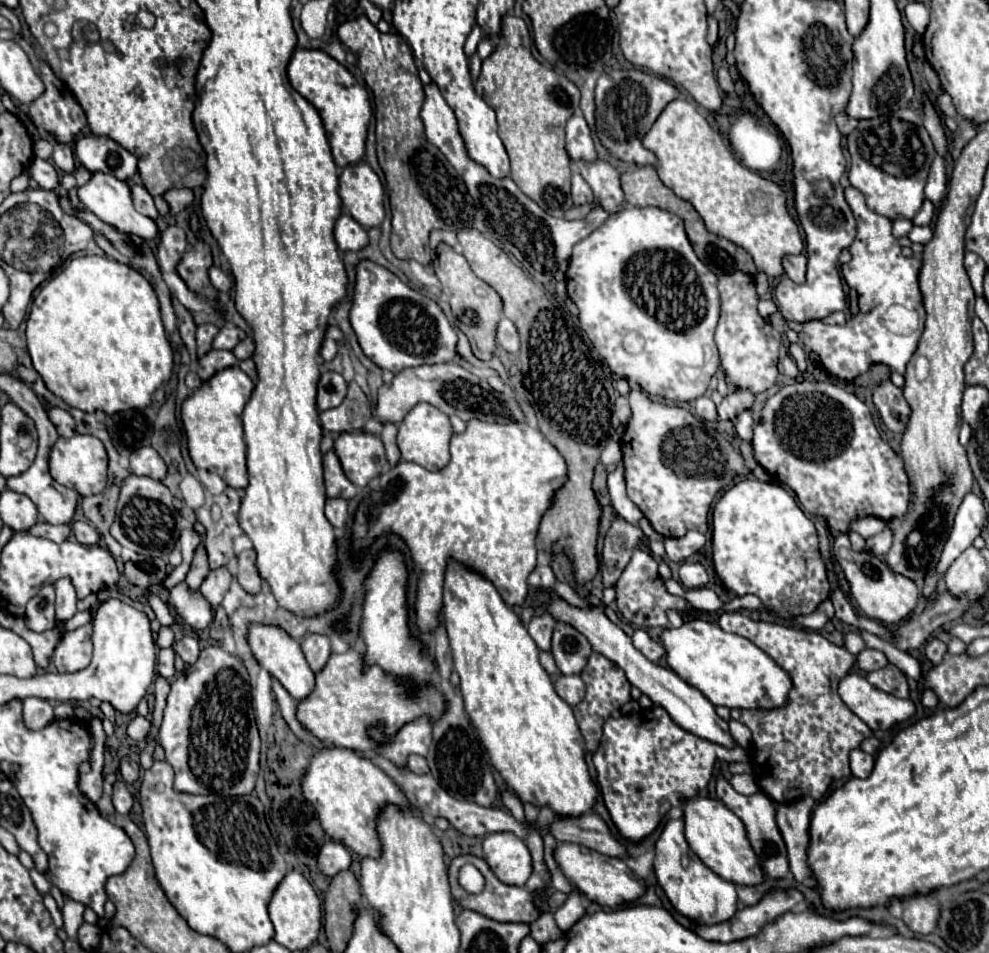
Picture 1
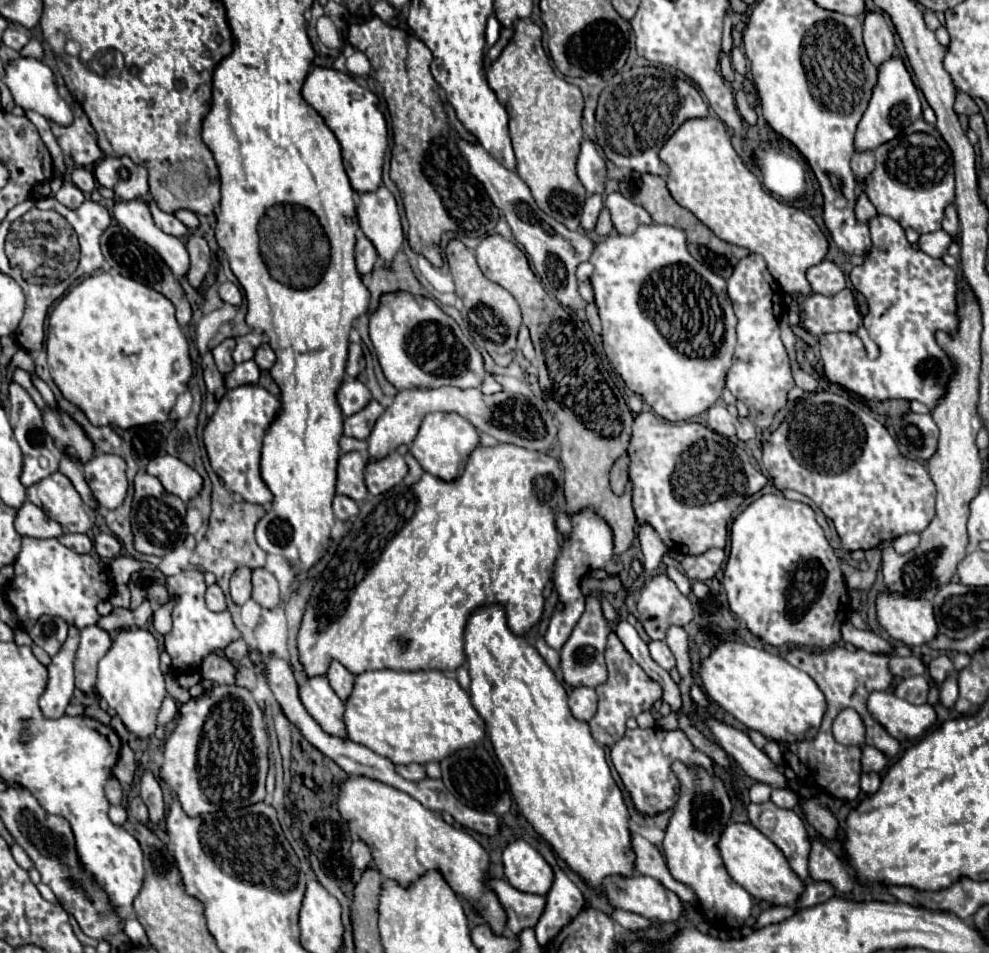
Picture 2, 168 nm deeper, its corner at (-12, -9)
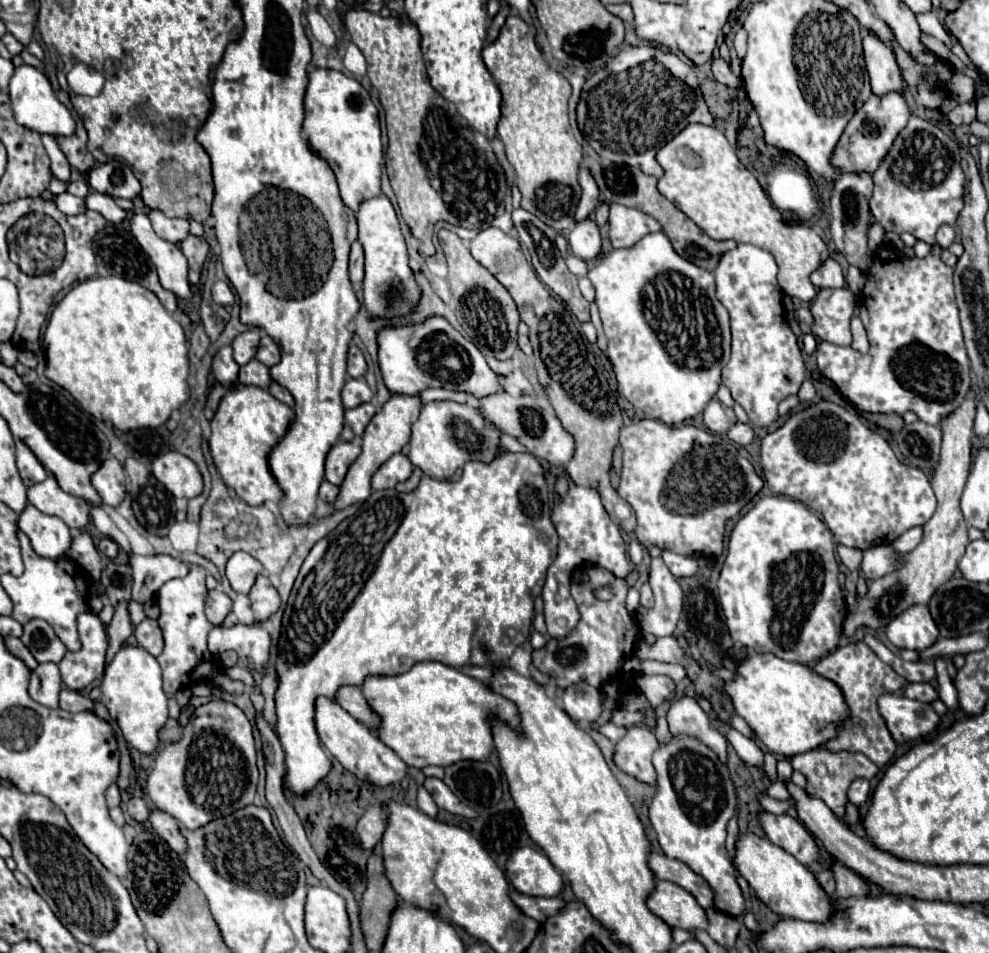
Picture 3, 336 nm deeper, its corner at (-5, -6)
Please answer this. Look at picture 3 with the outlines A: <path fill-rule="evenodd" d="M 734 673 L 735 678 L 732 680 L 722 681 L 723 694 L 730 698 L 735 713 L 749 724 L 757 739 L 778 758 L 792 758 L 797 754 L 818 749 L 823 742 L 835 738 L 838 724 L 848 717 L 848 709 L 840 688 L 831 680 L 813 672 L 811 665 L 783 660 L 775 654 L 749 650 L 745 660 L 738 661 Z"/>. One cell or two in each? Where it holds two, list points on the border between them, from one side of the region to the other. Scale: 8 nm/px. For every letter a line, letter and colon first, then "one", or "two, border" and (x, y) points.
A: one

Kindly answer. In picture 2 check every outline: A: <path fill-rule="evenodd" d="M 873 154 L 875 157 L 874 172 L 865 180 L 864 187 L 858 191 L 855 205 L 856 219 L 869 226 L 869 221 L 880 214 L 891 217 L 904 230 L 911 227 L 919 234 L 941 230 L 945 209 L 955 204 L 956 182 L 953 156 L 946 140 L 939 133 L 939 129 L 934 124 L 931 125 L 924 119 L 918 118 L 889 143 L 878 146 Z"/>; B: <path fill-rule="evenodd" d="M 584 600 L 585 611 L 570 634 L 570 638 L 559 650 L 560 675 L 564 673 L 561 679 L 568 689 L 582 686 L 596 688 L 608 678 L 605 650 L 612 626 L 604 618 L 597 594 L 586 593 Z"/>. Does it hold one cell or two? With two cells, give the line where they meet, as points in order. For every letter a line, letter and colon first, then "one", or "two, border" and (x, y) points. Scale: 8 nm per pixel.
A: two, border (863, 188), (867, 199), (879, 213)
B: one

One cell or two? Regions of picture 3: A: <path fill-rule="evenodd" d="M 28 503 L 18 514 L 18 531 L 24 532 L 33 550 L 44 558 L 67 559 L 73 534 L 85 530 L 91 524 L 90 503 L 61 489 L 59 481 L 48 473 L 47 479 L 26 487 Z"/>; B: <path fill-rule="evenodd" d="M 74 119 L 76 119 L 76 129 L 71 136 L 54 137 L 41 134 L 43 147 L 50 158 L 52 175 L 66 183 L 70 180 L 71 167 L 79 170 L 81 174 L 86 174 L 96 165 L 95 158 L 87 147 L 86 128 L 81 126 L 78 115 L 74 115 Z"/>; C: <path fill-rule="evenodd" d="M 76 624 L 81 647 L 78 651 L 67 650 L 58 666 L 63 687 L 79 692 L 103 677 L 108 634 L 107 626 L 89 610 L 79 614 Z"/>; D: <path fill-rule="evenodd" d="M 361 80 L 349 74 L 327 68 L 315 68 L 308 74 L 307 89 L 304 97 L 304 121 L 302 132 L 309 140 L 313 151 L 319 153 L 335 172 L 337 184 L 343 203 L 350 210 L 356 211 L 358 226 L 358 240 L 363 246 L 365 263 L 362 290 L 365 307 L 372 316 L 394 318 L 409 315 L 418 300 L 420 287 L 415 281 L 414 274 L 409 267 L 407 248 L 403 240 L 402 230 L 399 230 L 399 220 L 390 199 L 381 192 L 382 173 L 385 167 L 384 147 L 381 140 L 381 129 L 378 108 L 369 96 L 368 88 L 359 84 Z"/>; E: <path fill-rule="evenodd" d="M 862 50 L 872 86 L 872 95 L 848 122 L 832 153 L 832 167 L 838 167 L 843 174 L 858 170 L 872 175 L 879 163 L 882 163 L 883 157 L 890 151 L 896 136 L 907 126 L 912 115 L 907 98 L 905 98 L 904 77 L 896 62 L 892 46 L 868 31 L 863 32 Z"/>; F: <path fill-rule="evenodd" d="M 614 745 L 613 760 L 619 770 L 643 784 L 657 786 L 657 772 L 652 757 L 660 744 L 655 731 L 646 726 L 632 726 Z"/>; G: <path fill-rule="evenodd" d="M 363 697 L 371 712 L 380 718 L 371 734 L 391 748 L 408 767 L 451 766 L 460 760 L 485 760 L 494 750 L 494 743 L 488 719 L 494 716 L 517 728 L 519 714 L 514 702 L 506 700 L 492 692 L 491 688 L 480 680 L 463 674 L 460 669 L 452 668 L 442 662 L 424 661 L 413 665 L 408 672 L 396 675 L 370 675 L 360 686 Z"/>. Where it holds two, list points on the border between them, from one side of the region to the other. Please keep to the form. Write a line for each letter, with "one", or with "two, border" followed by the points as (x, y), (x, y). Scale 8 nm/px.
A: two, border (28, 503), (32, 503), (40, 511), (48, 515), (55, 515), (74, 532)
B: two, border (56, 137), (56, 143), (70, 167)
C: one
D: two, border (382, 193), (365, 199), (356, 211)
E: two, border (904, 88), (892, 90), (882, 95), (872, 94)
F: one
G: one

